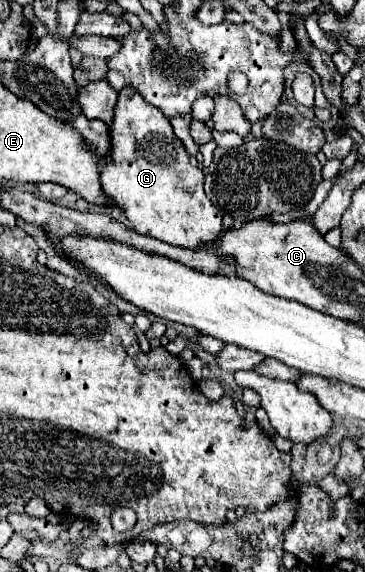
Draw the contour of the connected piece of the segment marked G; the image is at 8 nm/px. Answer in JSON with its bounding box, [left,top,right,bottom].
[101,88,221,250]

